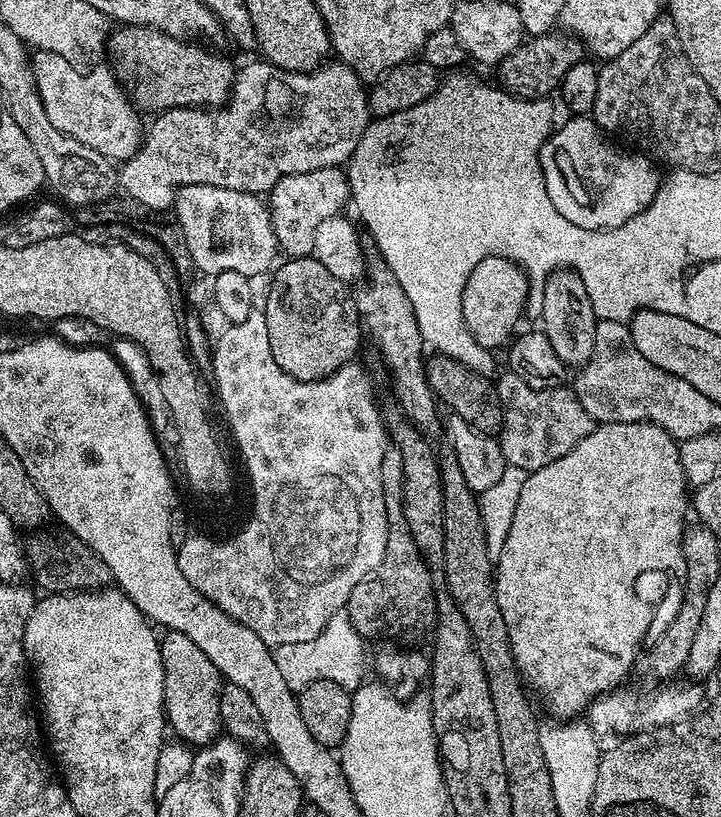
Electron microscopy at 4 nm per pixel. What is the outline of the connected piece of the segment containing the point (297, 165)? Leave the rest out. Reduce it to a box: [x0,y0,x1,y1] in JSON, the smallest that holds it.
[118,58,373,209]

